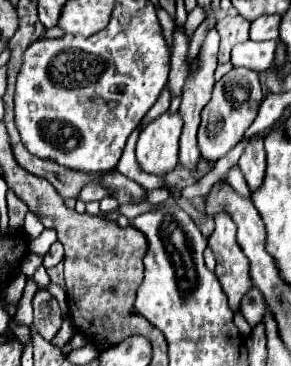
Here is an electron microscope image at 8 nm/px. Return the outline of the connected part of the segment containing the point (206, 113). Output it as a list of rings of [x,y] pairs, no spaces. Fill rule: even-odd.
[[[232,68],[222,80],[218,80],[212,92],[212,100],[202,110],[202,124],[198,128],[198,148],[202,156],[210,162],[216,162],[228,150],[232,150],[242,140],[246,128],[254,122],[260,102],[262,88],[258,82],[258,72],[248,68]]]

